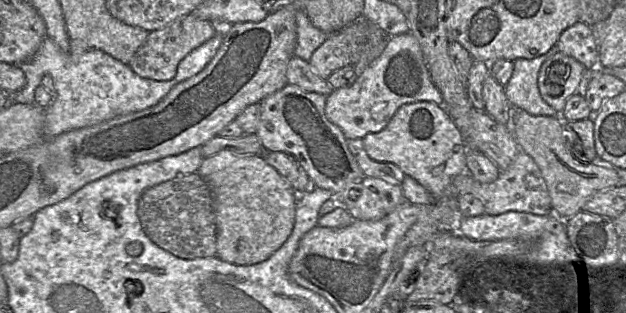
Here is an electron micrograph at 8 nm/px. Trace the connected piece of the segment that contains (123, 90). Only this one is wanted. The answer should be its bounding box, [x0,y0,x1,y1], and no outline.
[17,37,223,139]

